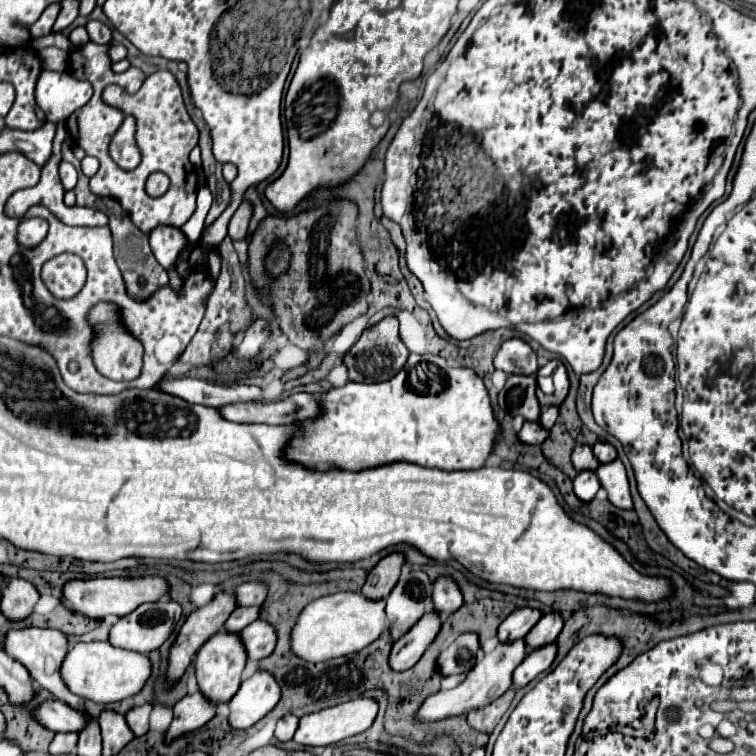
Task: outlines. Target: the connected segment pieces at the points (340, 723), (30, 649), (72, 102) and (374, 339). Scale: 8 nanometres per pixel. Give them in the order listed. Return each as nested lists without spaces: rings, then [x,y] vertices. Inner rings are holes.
[[[361,697],[361,699],[353,699],[353,701],[347,701],[347,703],[341,703],[341,705],[335,705],[335,707],[329,707],[329,709],[321,709],[317,713],[309,713],[309,715],[303,715],[301,721],[299,721],[299,729],[293,737],[293,741],[301,743],[301,745],[307,745],[307,747],[317,747],[317,745],[333,745],[333,743],[339,743],[347,737],[353,737],[353,735],[359,735],[363,733],[365,729],[369,729],[377,717],[377,711],[379,711],[379,705],[375,699],[369,699],[369,697]]]
[[[29,627],[29,629],[13,629],[5,635],[5,653],[11,655],[11,659],[19,661],[27,671],[29,675],[43,687],[47,689],[55,699],[67,703],[69,707],[73,709],[79,709],[79,711],[85,711],[83,707],[83,699],[75,693],[69,691],[69,687],[65,685],[63,677],[61,677],[61,663],[65,659],[69,651],[69,641],[67,641],[67,635],[57,631],[57,629],[37,629],[37,627]]]
[[[43,71],[37,79],[35,101],[45,111],[47,121],[61,123],[73,111],[81,109],[91,99],[91,93],[89,81],[79,81],[65,71]]]
[[[387,315],[373,327],[365,329],[359,341],[349,349],[349,353],[343,357],[343,363],[349,369],[349,381],[359,381],[359,383],[379,383],[391,379],[407,361],[409,351],[403,345],[399,337],[399,321],[393,315]]]

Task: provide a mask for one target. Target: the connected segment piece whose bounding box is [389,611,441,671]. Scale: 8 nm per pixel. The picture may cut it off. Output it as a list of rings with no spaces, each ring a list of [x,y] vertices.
[[[437,611],[425,613],[401,639],[395,641],[389,657],[391,667],[395,671],[405,671],[413,667],[421,659],[425,649],[433,643],[439,629],[441,629],[441,615]]]

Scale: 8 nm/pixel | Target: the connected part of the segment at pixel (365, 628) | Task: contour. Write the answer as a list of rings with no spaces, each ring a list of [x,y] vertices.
[[[353,591],[333,593],[309,603],[303,609],[291,633],[291,647],[293,653],[305,661],[327,661],[365,649],[383,633],[385,627],[385,599],[371,601]]]

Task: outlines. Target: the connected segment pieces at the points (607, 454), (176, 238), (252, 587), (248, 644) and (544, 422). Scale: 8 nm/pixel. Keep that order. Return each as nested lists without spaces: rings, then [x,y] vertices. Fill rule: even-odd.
[[[597,443],[597,445],[593,445],[593,455],[599,459],[599,463],[611,463],[617,457],[615,447],[609,445],[609,443]]]
[[[159,227],[159,229],[153,229],[153,233],[149,237],[149,243],[151,243],[151,251],[155,253],[155,259],[167,271],[171,271],[175,267],[177,259],[179,259],[179,253],[183,251],[187,239],[179,229]]]
[[[247,581],[235,589],[237,605],[261,605],[267,597],[269,585],[265,581]]]
[[[265,619],[253,621],[239,635],[241,635],[243,643],[245,643],[245,649],[247,649],[247,655],[249,655],[251,661],[265,659],[267,655],[273,653],[275,645],[277,645],[277,631]]]
[[[545,407],[545,409],[541,411],[541,417],[539,417],[541,427],[551,429],[551,427],[555,425],[555,421],[557,421],[557,415],[559,415],[559,409],[557,409],[557,407]]]

